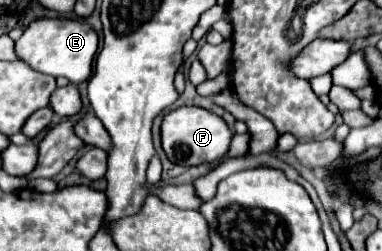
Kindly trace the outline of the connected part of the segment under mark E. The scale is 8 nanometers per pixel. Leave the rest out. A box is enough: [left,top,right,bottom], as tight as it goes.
[16,18,98,84]

